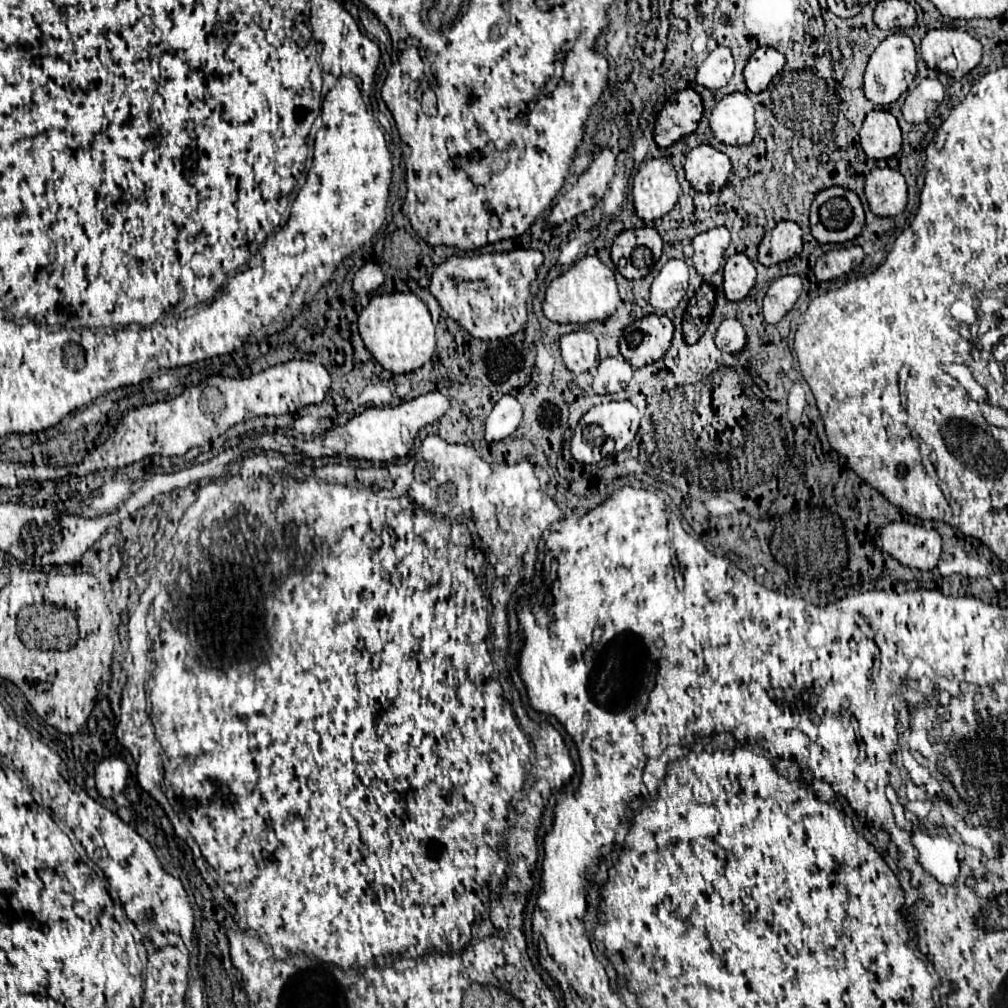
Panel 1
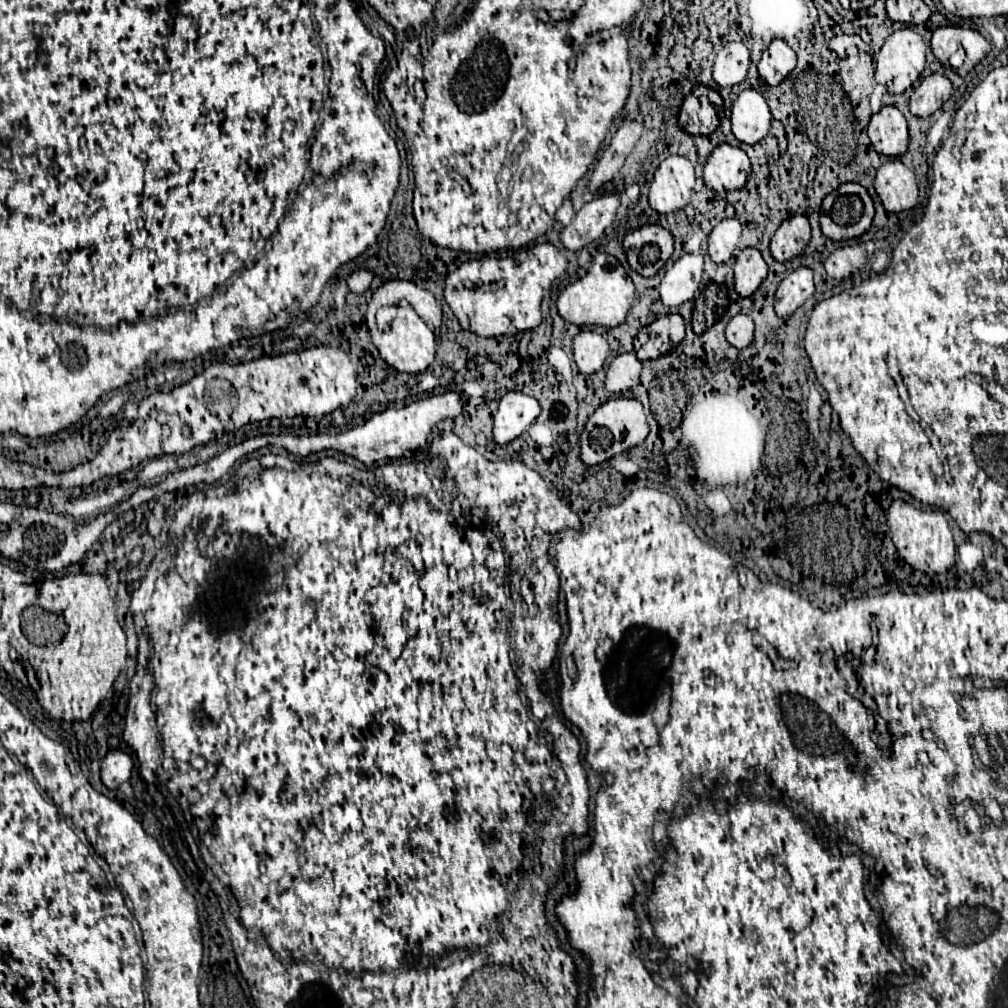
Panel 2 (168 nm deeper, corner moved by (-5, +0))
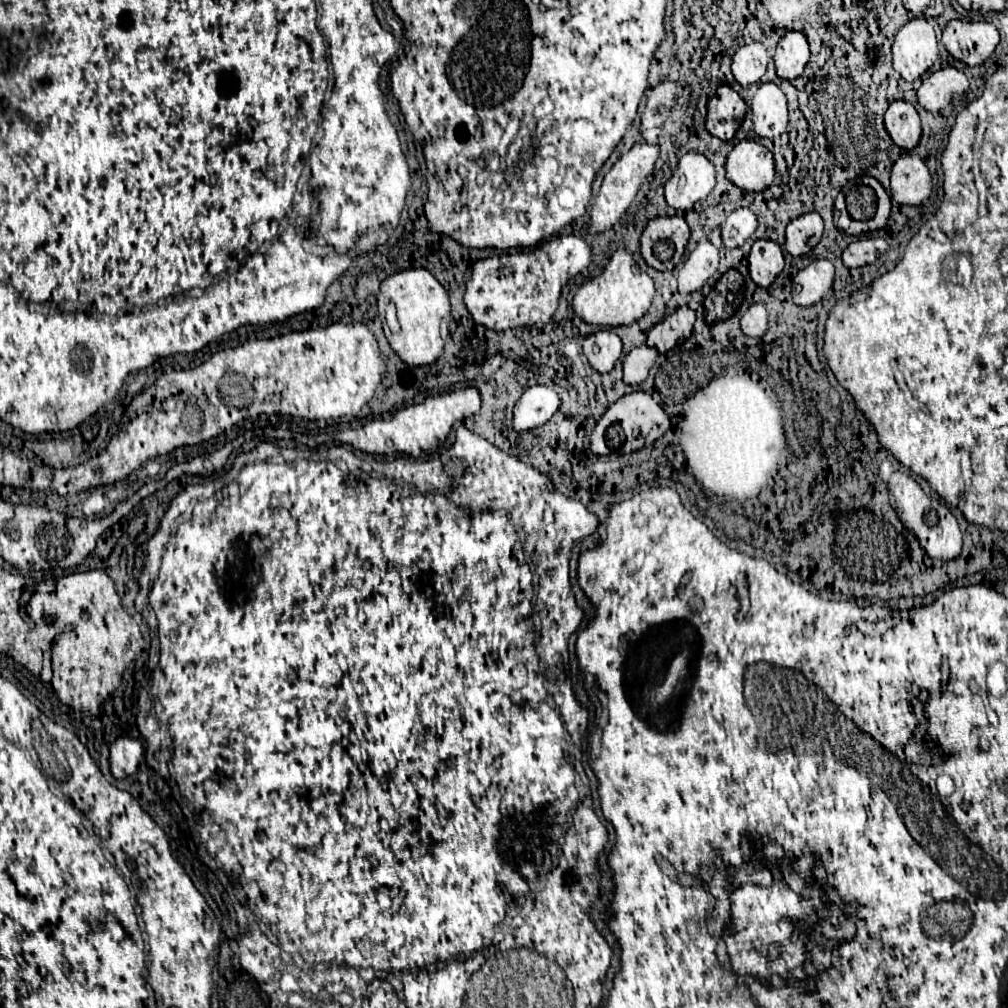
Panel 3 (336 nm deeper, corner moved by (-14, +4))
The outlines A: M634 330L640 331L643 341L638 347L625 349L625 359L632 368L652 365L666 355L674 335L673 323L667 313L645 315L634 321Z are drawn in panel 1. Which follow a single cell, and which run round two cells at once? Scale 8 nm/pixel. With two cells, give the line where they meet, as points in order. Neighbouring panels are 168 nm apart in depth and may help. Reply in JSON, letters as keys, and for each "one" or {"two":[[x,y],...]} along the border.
{"A":"one"}

